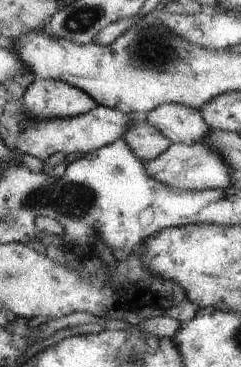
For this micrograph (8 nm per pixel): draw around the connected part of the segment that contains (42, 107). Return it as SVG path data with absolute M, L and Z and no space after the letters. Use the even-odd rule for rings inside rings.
M35 76L23 96L25 111L37 119L70 117L91 111L97 102L79 88L54 79Z

